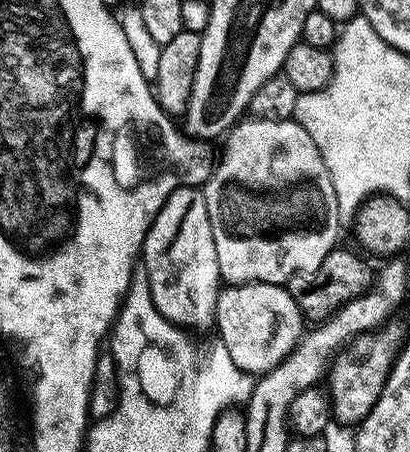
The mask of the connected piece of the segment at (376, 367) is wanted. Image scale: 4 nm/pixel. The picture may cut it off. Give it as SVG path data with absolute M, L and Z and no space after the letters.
M369 333L346 347L333 362L327 376L328 391L337 395L344 403L332 403L331 414L336 415L340 423L358 425L374 409L378 397L388 380L388 372L392 370L394 362L393 352L384 351L384 343L379 334Z

